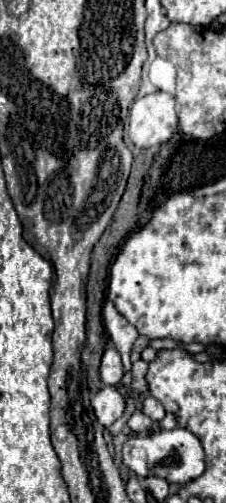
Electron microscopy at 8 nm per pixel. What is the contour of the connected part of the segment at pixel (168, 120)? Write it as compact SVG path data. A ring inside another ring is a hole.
M163 91L139 97L129 109L129 137L137 147L153 149L177 131L175 97Z

